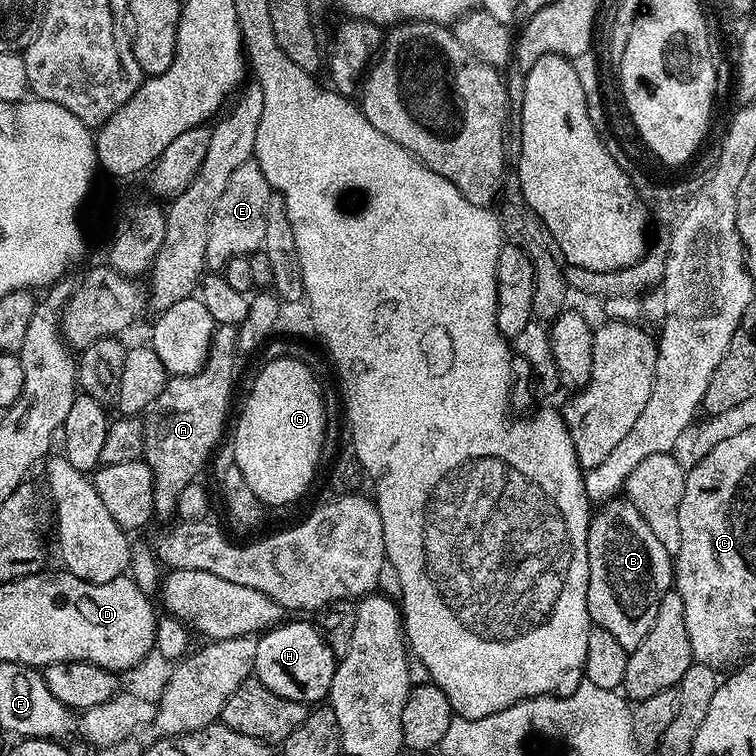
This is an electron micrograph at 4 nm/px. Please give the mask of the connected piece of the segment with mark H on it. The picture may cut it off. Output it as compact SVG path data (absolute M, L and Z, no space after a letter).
M292 620L289 624L281 622L268 629L258 639L258 654L252 667L255 679L270 686L274 694L282 694L282 698L316 706L327 697L334 682L338 657L325 642L323 631L315 623L312 624L307 624L304 620Z

